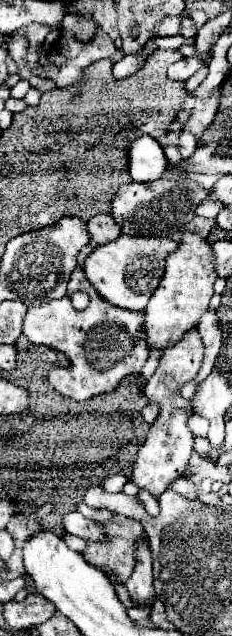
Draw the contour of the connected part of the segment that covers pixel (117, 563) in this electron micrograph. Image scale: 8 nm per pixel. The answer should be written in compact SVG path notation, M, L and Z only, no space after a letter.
M115 515L103 527L107 529L109 539L105 543L87 543L83 557L85 561L99 569L113 571L117 579L125 583L125 577L129 577L135 567L133 543L137 541L139 535L145 535L145 531L141 523L125 515Z

